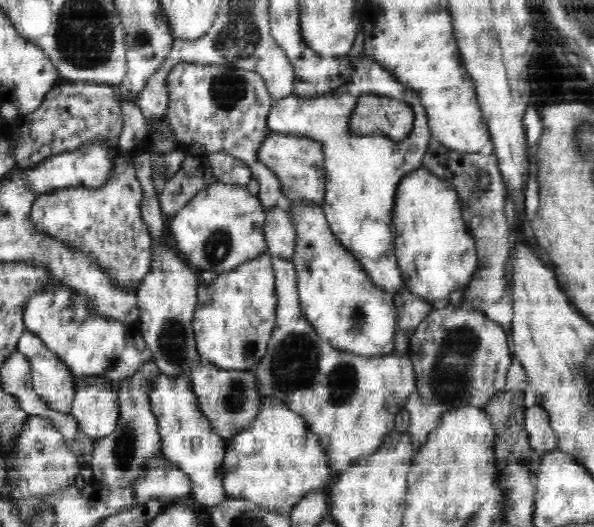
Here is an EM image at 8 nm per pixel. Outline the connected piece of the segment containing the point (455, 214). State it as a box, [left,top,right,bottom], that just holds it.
[394,167,478,303]

